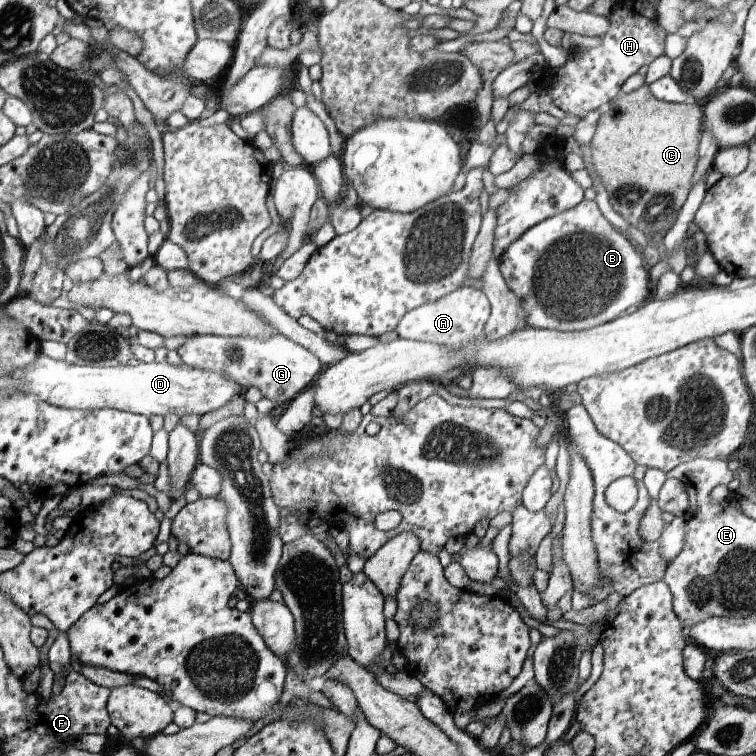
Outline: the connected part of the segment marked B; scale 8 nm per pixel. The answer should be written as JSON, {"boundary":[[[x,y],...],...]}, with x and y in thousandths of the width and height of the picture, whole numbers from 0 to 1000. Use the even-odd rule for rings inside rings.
{"boundary":[[[772,262],[766,271],[705,299],[656,345],[672,381],[690,399],[696,430],[712,435],[772,438],[825,417],[833,405],[848,406],[862,394],[857,352],[821,306],[804,294],[787,265]]]}

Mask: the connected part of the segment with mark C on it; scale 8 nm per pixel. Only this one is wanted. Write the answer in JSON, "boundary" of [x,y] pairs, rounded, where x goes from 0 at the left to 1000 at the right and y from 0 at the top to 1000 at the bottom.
{"boundary":[[[854,108],[807,134],[796,144],[787,180],[783,181],[780,201],[788,230],[794,233],[799,249],[808,258],[808,269],[839,302],[852,310],[884,307],[897,288],[899,275],[910,262],[915,246],[915,233],[923,214],[923,196],[930,176],[931,149],[921,136],[878,135],[862,124]]]}

